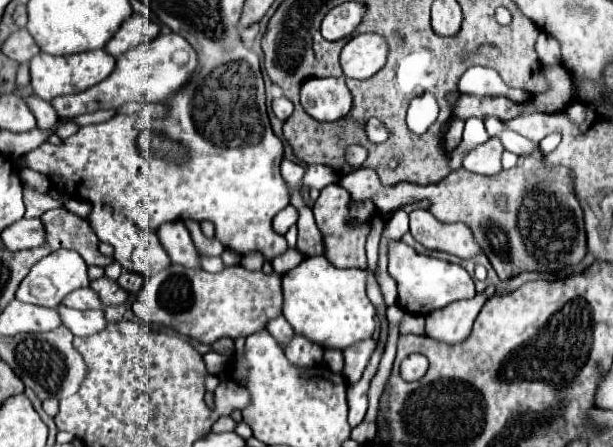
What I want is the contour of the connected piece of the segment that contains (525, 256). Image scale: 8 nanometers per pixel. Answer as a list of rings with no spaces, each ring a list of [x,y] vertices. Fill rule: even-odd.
[[[541,151],[521,155],[513,169],[491,177],[469,173],[461,167],[433,185],[421,187],[415,183],[397,183],[385,187],[373,169],[361,167],[343,175],[339,185],[351,193],[353,201],[369,199],[381,213],[427,199],[429,211],[439,221],[461,221],[473,231],[475,241],[489,257],[501,281],[521,271],[557,273],[565,265],[579,263],[587,251],[583,211],[575,197],[569,169],[547,165]],[[501,195],[507,201],[505,209],[497,205],[497,197]]]

